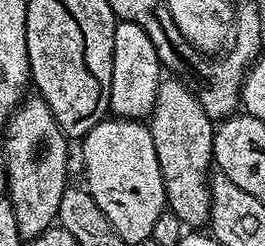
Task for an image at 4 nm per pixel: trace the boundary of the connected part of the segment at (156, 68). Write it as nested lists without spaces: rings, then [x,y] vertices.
[[[117,20],[110,75],[109,110],[115,116],[126,117],[129,121],[147,118],[156,102],[161,80],[162,66],[158,59],[158,51],[154,51],[154,43],[150,43],[150,35],[146,35],[146,31],[138,27],[138,23]]]

